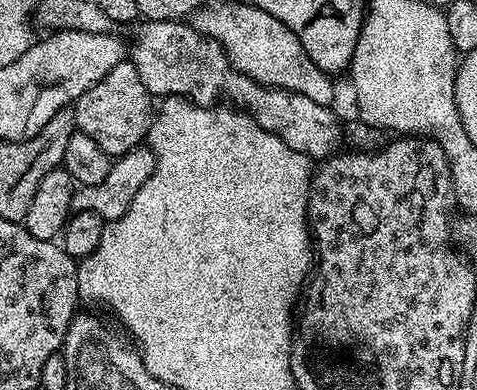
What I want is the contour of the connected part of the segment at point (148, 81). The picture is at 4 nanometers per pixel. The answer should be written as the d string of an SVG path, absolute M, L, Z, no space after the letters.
M150 20L142 25L137 32L137 41L131 44L131 62L139 70L143 78L143 86L147 86L150 96L184 98L201 108L212 108L220 105L221 95L225 95L229 99L226 101L232 107L248 112L260 128L278 136L291 150L304 152L313 162L328 160L342 147L343 124L342 121L337 121L336 114L332 112L334 109L330 105L316 104L311 98L307 98L304 92L270 88L255 82L247 74L238 72L227 58L223 46L219 46L219 42L210 40L202 32L198 32L192 23L176 20Z

